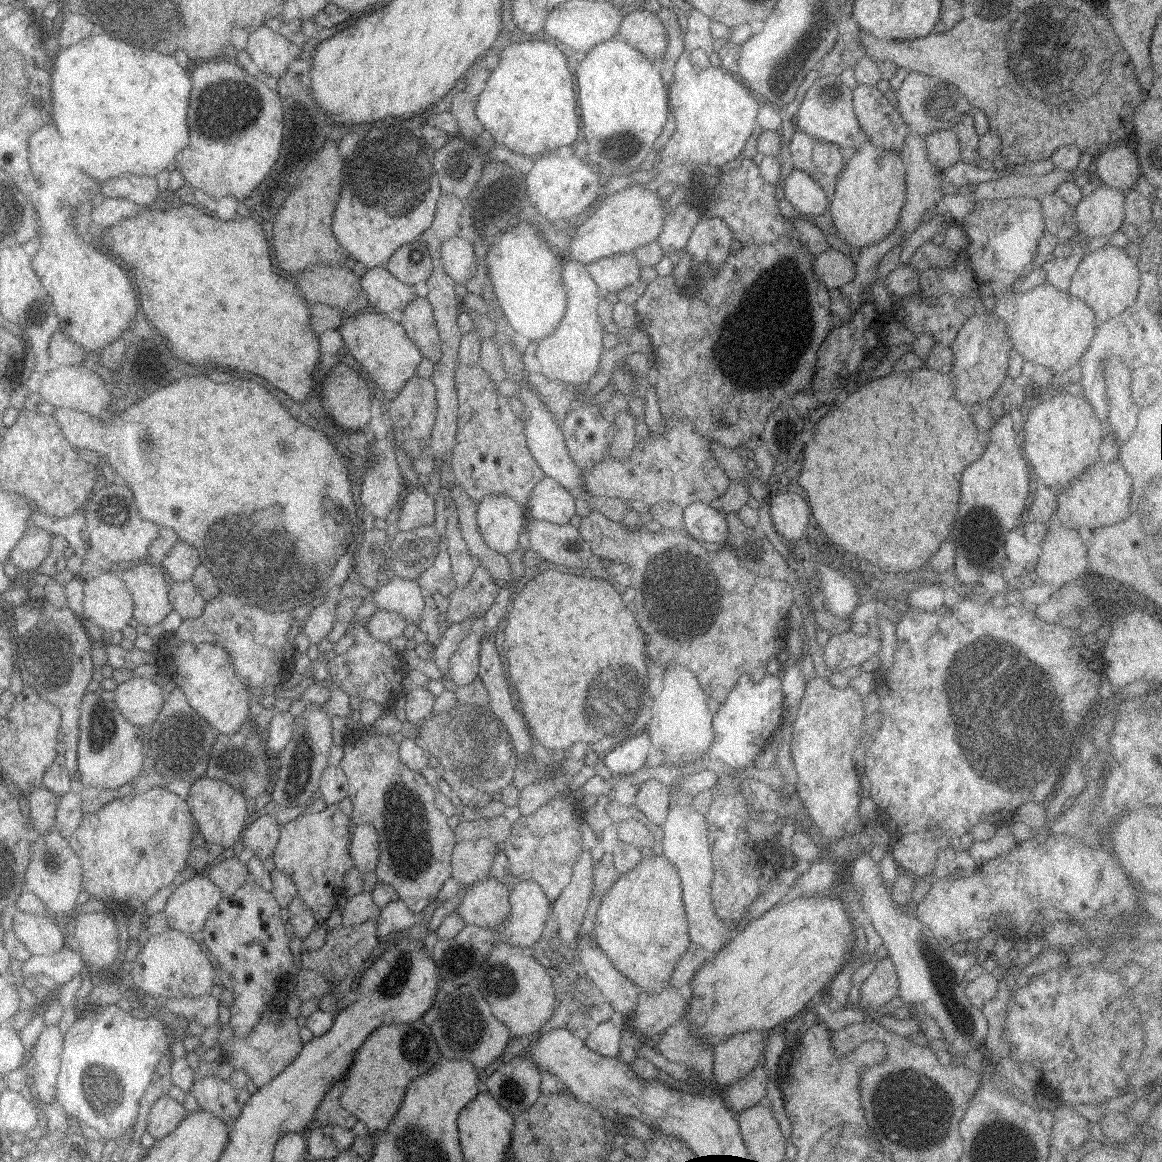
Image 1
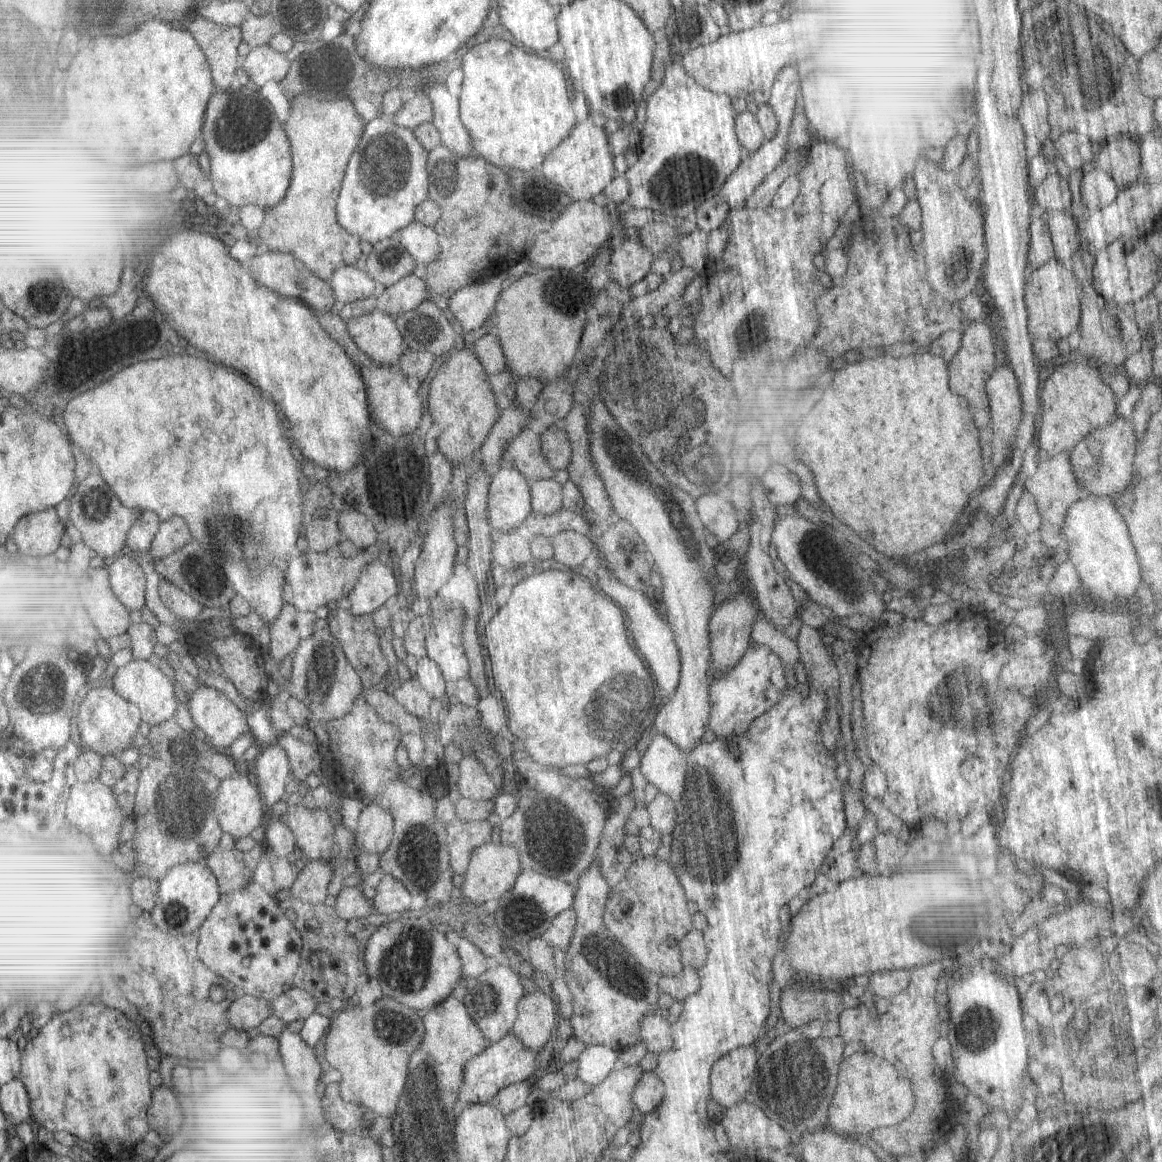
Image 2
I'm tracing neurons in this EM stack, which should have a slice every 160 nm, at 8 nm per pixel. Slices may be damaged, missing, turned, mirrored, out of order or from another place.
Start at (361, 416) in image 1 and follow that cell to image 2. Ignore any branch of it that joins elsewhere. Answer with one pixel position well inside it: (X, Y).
(396, 408)

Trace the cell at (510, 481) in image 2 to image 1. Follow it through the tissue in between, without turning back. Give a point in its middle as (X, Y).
(502, 522)

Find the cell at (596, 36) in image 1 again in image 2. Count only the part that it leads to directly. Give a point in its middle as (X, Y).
(525, 13)

